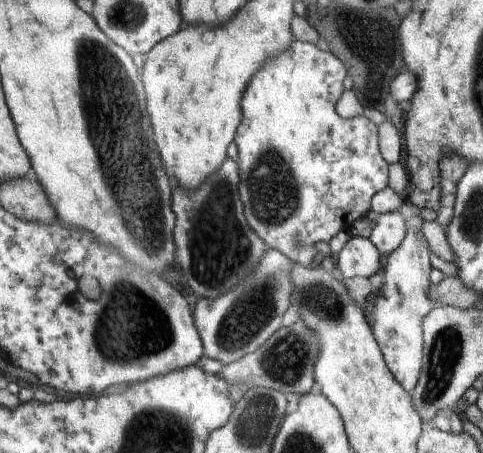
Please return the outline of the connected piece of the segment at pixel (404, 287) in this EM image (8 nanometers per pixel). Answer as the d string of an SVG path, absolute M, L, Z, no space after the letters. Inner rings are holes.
M414 215L407 220L407 238L403 244L386 257L384 267L384 285L379 290L378 298L372 308L372 330L376 342L384 346L384 354L388 354L388 366L392 366L392 374L404 382L404 390L411 395L419 384L423 366L423 321L430 312L430 249L422 234L424 219Z

